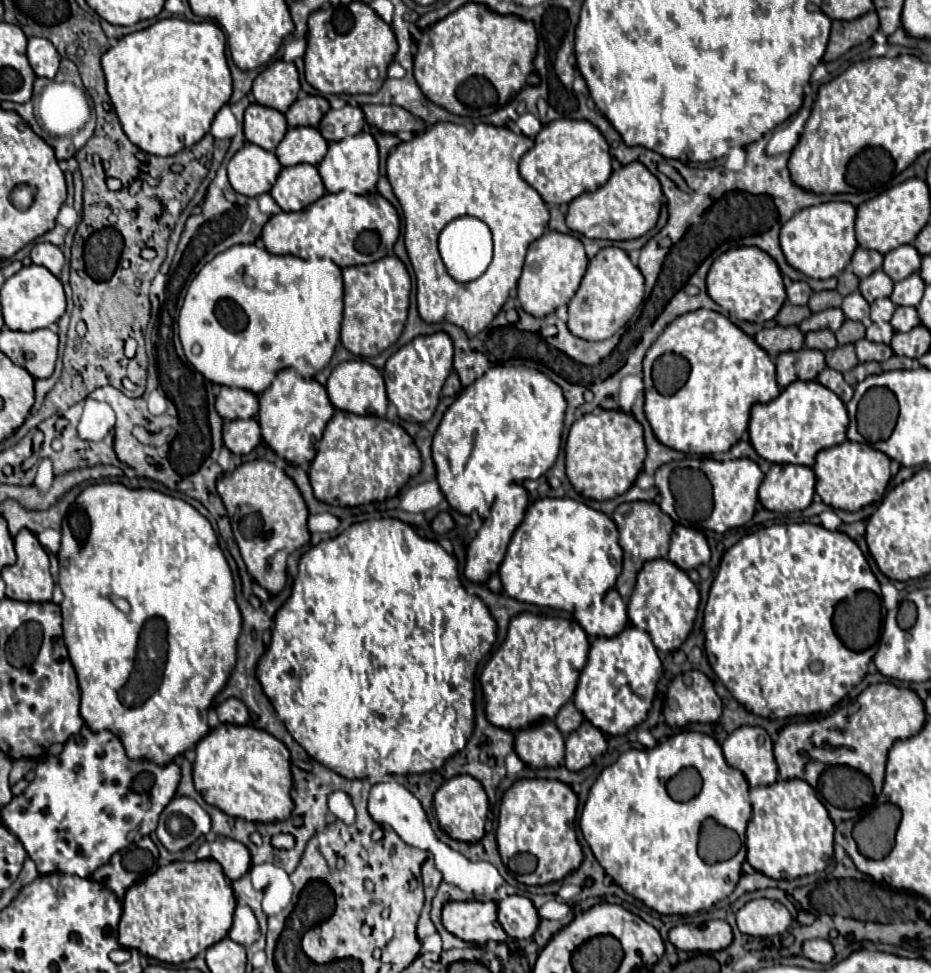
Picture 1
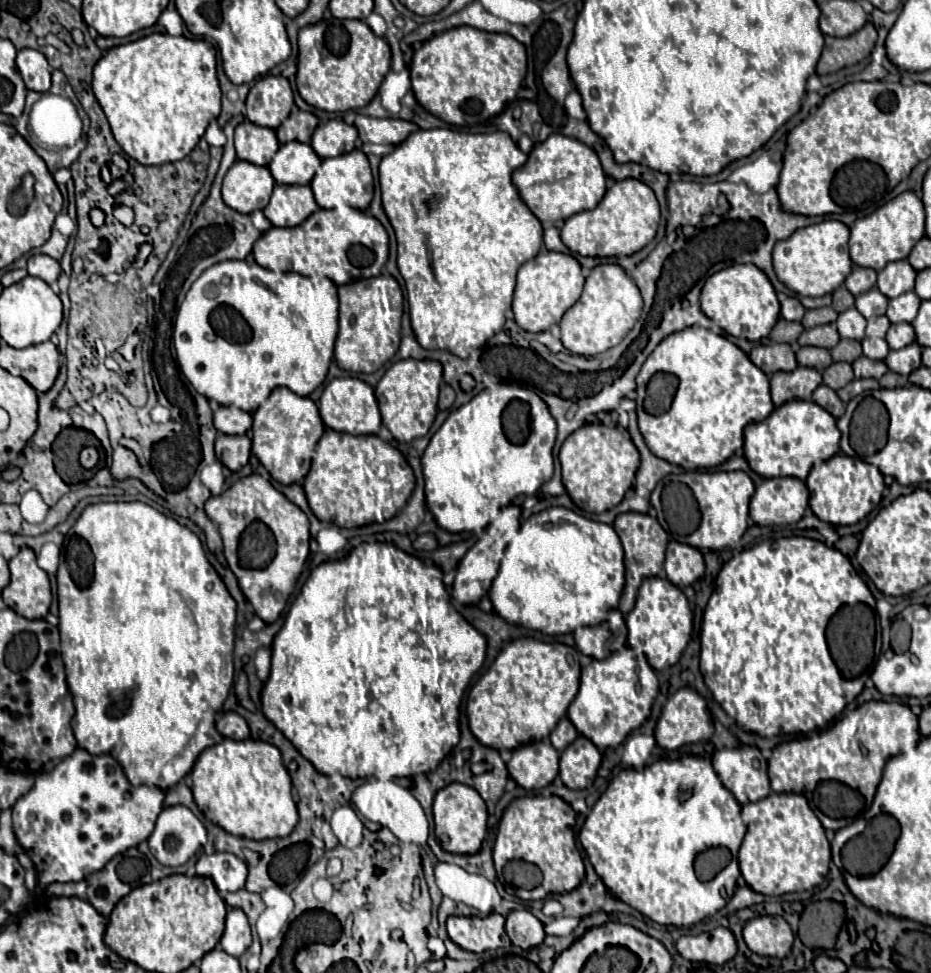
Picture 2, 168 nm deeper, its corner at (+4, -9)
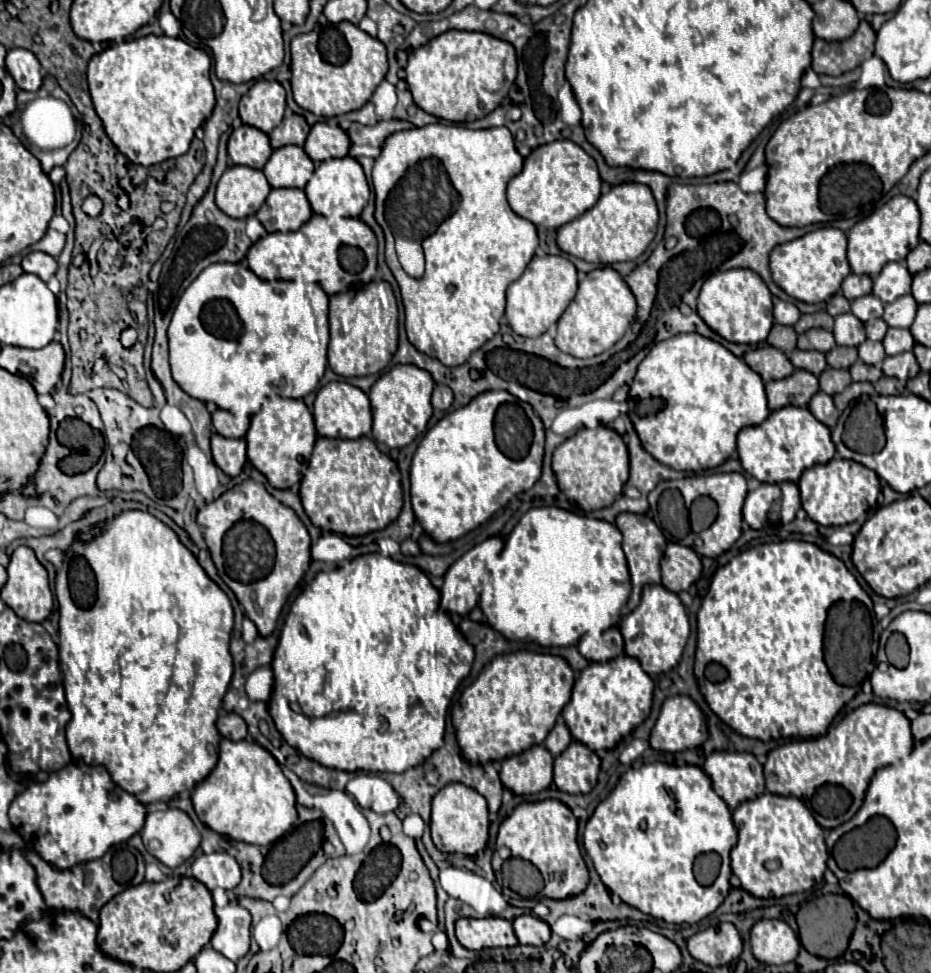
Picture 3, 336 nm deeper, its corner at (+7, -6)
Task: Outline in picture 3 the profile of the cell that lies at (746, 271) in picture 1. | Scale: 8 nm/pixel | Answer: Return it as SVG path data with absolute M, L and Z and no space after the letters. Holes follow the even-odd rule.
M732 268L706 278L698 296L698 314L722 338L740 344L758 344L766 340L774 324L772 294L764 280L750 268Z

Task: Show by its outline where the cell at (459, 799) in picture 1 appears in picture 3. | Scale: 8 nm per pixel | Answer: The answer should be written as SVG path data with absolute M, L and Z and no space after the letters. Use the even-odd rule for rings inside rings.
M460 782L446 784L432 800L430 830L432 830L432 840L440 852L474 856L478 850L486 846L488 824L490 822L488 822L486 798L466 784Z

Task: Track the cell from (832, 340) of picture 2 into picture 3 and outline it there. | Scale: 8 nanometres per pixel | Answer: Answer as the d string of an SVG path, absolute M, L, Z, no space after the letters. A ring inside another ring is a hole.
M812 328L804 334L798 336L798 348L800 350L818 350L818 352L828 352L836 346L836 340L832 332L824 328Z

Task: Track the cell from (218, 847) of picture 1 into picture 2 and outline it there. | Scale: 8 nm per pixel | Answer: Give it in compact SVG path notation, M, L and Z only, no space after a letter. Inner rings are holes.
M233 853L201 855L195 871L199 877L209 877L219 893L239 891L247 879L247 863Z

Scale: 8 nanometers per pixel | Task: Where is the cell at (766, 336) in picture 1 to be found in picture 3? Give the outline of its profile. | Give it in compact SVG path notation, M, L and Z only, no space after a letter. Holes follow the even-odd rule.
M762 346L762 348L756 348L756 350L748 350L744 354L744 362L754 372L758 372L764 382L786 378L794 372L790 358L774 346Z

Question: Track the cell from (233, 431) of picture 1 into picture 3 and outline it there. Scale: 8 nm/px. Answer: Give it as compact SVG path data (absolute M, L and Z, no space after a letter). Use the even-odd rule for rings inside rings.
M220 434L212 436L212 458L218 468L228 476L238 476L246 464L246 440L226 438Z

